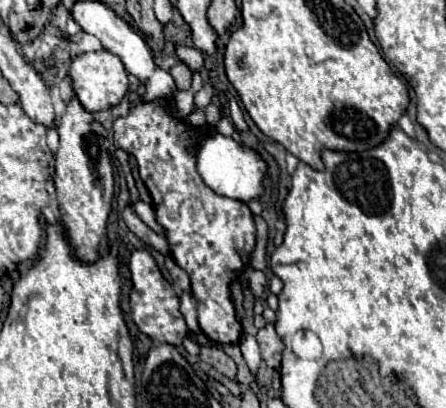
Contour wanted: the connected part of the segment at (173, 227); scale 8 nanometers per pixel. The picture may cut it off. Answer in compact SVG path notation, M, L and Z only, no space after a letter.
M168 101L156 103L138 103L130 109L126 117L114 121L114 145L124 149L126 153L134 155L140 167L140 177L152 195L152 205L156 211L156 221L164 227L166 239L170 243L170 253L174 261L190 275L192 295L198 301L198 323L200 329L220 345L238 343L242 335L242 327L236 319L234 303L230 299L230 283L236 279L248 265L250 253L254 249L256 227L252 221L252 211L246 203L220 197L210 187L204 185L200 175L196 173L196 131L184 123L178 123L170 111Z

